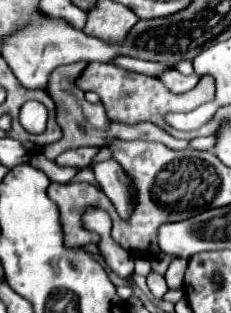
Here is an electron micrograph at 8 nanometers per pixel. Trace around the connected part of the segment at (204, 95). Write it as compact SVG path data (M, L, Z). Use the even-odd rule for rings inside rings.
M91 62L77 78L77 86L85 92L95 92L101 98L101 104L107 106L107 118L119 124L139 124L139 122L153 122L159 126L163 122L163 114L167 112L185 112L195 110L197 106L213 100L215 96L215 80L213 76L201 76L199 84L183 94L171 94L157 78L129 72L123 68L117 68L113 64L99 64Z

